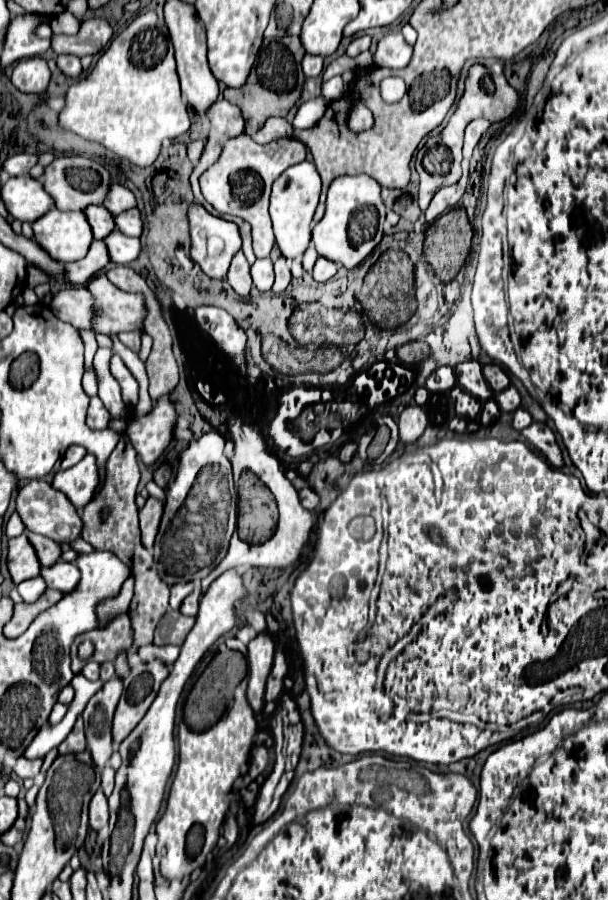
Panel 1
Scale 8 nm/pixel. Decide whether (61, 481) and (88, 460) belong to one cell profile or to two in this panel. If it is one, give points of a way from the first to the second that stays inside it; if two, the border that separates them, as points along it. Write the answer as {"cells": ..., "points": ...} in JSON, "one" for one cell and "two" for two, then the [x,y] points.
{"cells":"one","points":[[75,472]]}

